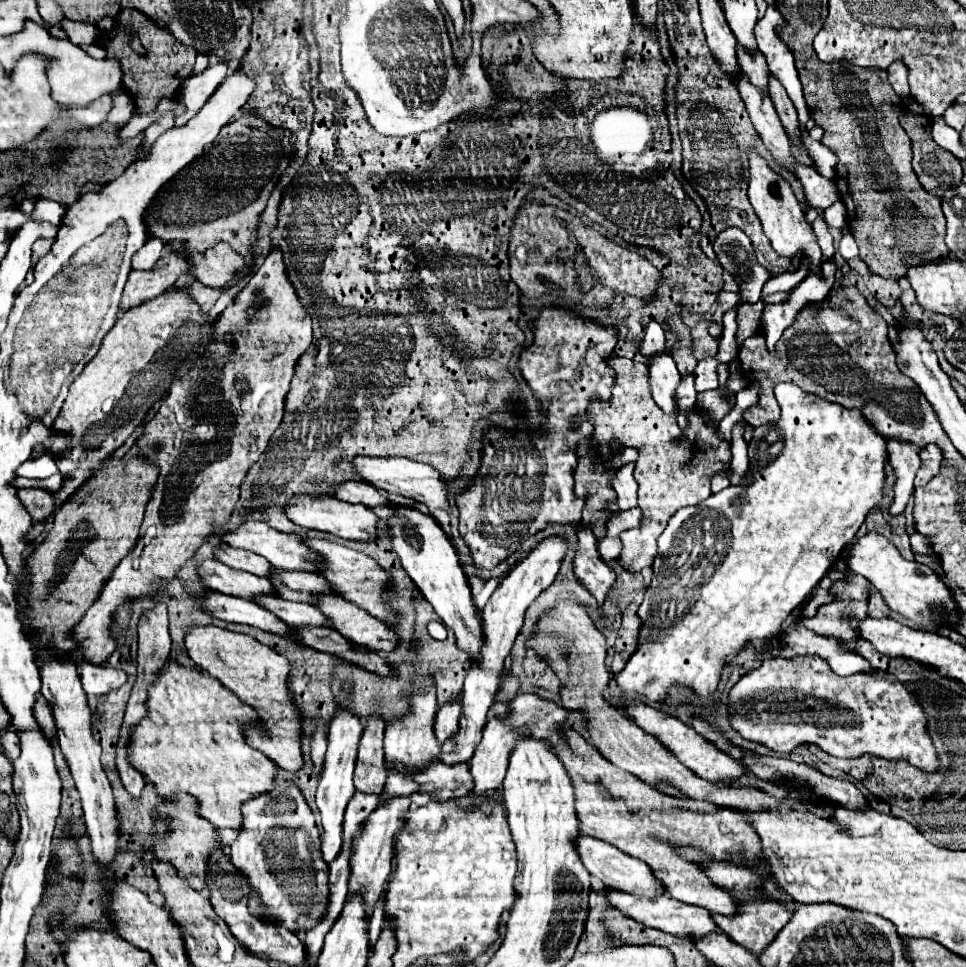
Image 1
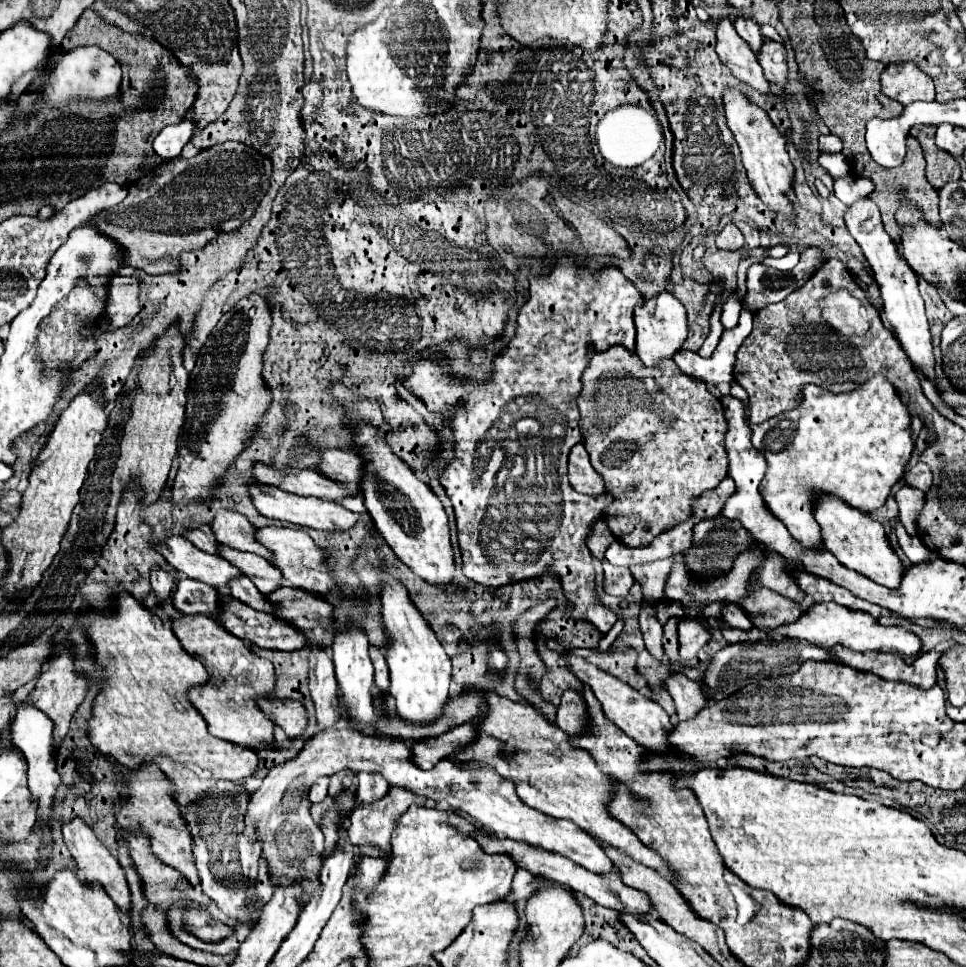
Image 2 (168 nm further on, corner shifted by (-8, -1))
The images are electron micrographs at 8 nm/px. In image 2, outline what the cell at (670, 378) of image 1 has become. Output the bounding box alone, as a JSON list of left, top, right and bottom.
[634,291,686,365]

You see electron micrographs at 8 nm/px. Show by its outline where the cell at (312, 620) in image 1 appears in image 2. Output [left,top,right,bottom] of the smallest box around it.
[228,577,274,613]

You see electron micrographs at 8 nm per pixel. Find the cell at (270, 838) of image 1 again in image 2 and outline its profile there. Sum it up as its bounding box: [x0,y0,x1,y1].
[246,727,618,875]

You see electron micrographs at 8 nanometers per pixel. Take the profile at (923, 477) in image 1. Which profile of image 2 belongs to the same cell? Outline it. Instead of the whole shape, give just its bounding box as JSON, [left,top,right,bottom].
[904,463,932,491]

